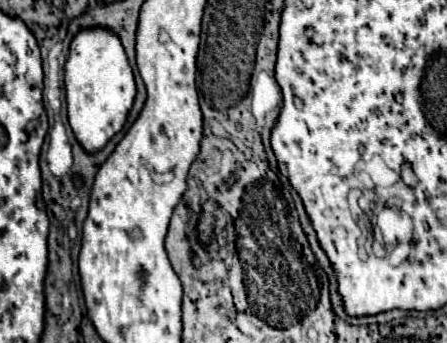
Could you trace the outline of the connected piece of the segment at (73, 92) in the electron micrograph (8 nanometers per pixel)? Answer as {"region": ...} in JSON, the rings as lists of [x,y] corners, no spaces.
{"region":[[[108,27],[80,29],[72,43],[64,65],[64,89],[68,101],[70,127],[84,151],[100,151],[114,133],[118,133],[128,117],[136,97],[134,75],[120,37]]]}

